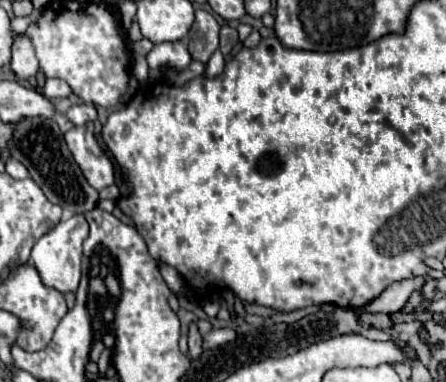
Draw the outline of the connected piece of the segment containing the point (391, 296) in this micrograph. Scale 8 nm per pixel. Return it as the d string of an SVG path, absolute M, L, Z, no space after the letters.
M410 279L410 281L398 281L392 283L380 297L376 297L372 303L368 303L364 309L368 313L396 313L404 307L410 293L414 289L420 289L424 285L424 279Z

